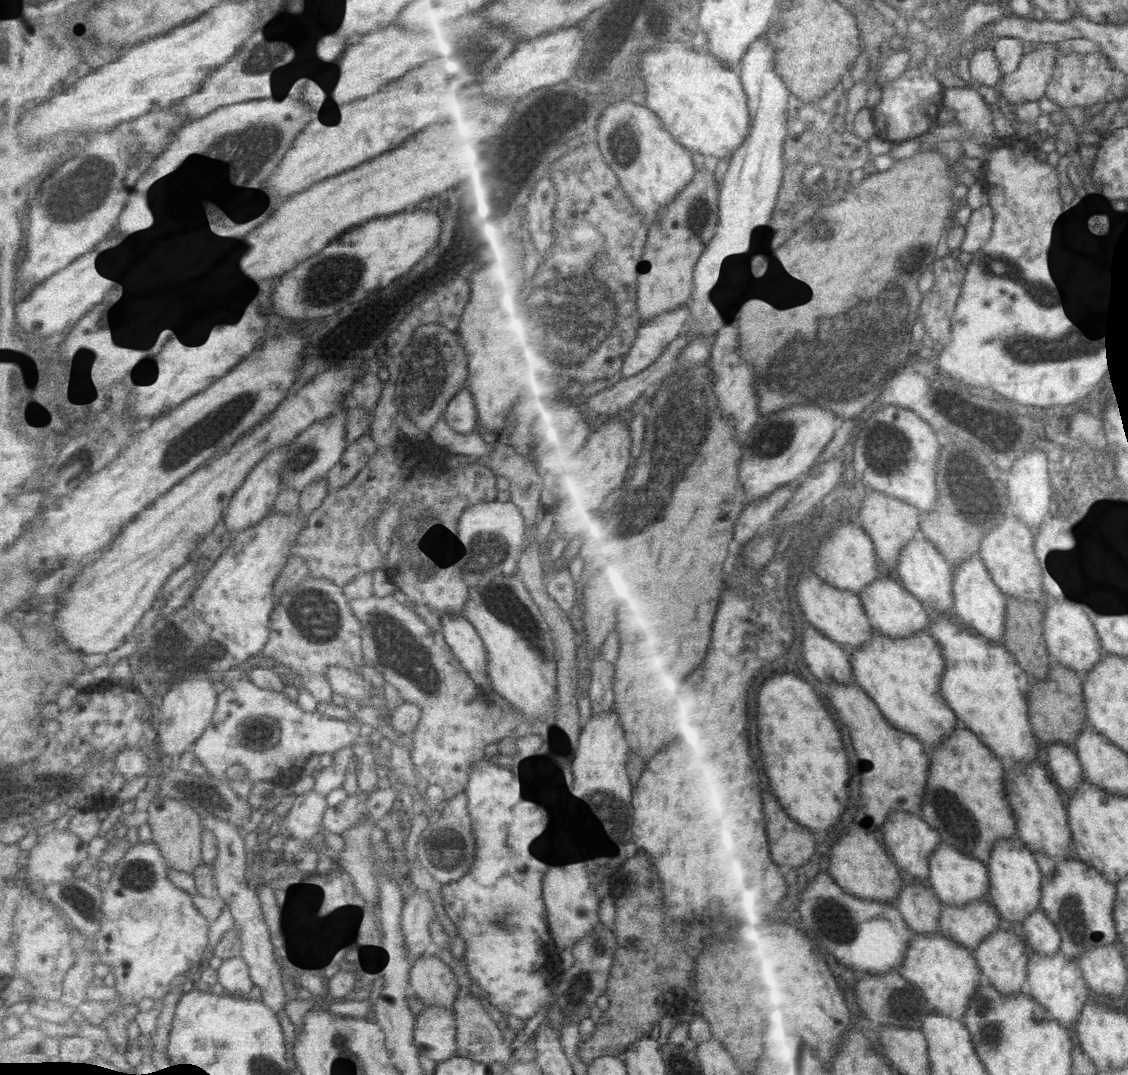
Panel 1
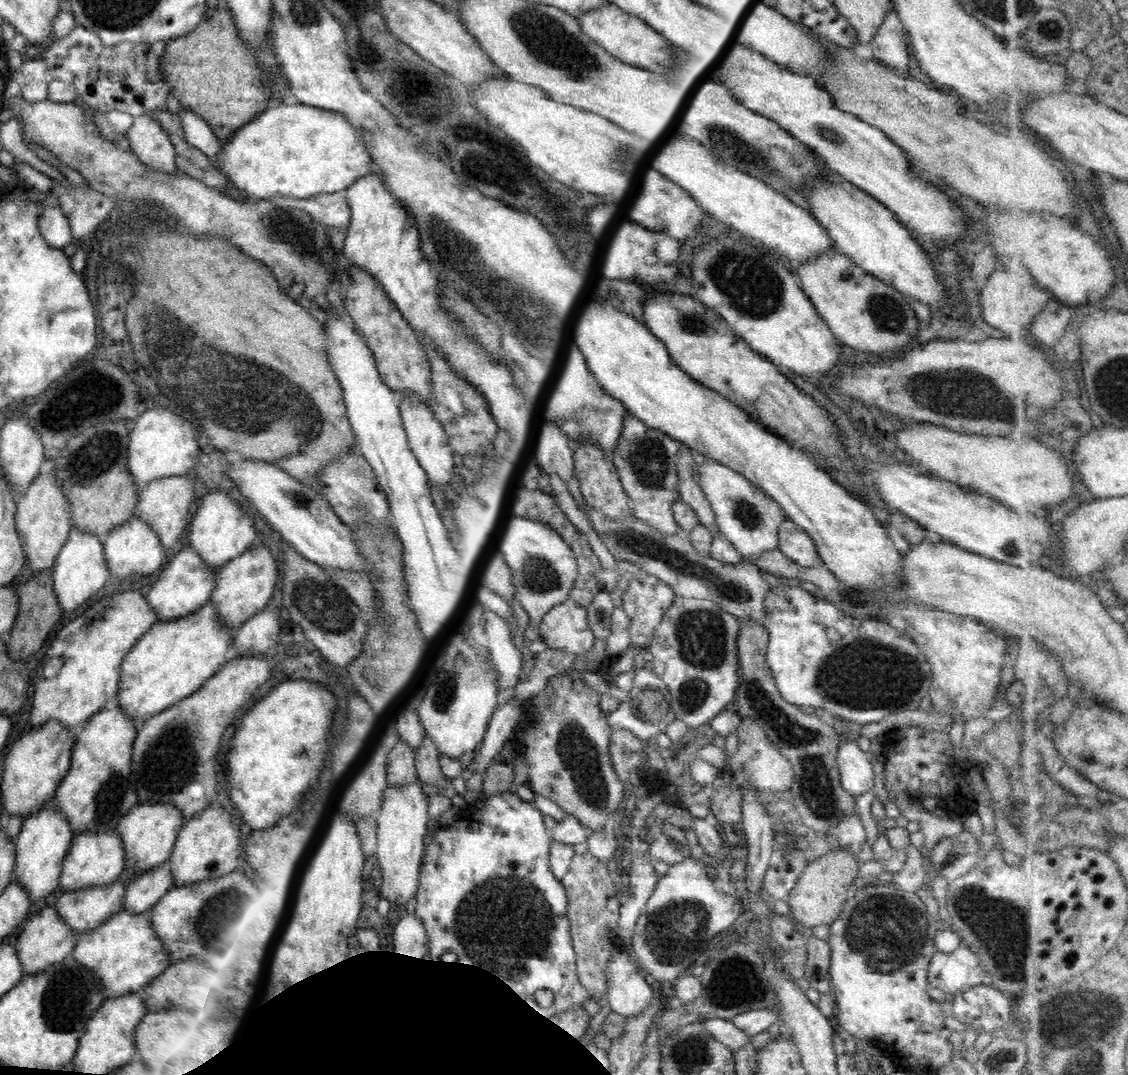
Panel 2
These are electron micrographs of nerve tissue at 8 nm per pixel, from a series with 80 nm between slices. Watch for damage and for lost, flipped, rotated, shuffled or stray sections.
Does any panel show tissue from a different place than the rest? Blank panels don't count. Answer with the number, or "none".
none

